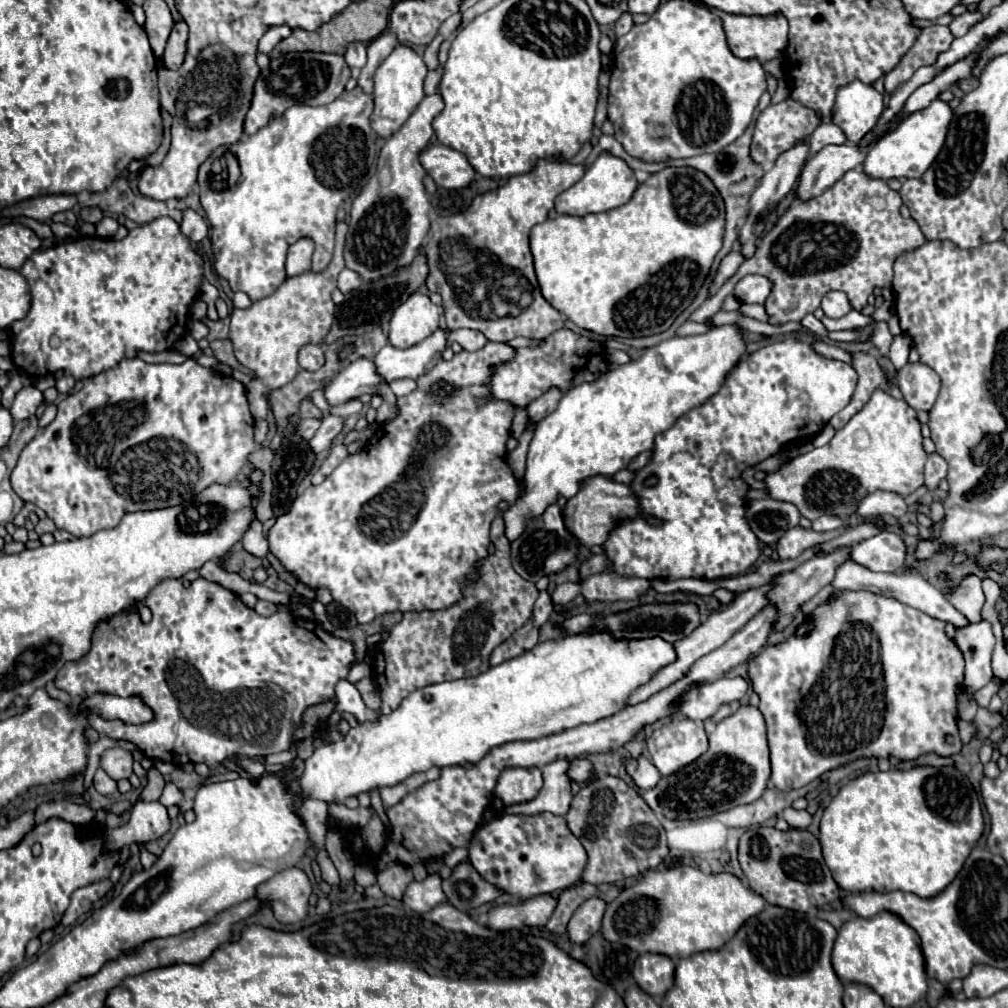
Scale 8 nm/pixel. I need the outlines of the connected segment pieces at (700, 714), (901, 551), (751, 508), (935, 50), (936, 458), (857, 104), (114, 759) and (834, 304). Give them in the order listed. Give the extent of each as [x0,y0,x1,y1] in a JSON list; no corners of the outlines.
[[679,677,743,721],[851,531,917,573],[745,497,801,545],[885,23,953,95],[925,453,947,491],[833,79,883,143],[101,747,133,779],[821,291,851,319]]

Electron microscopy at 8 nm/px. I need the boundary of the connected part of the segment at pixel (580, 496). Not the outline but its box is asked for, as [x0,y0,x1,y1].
[563,477,643,547]

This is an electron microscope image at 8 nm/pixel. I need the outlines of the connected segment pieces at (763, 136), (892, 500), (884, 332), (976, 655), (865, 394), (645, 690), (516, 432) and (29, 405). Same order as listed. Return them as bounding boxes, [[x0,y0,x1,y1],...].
[[751,99,821,163],[857,491,907,517],[873,321,893,357],[953,619,995,693],[829,351,891,431],[629,585,769,705],[511,408,527,439],[11,387,43,421]]

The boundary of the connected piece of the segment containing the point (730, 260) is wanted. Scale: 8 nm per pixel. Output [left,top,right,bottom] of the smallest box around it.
[711,251,743,295]

